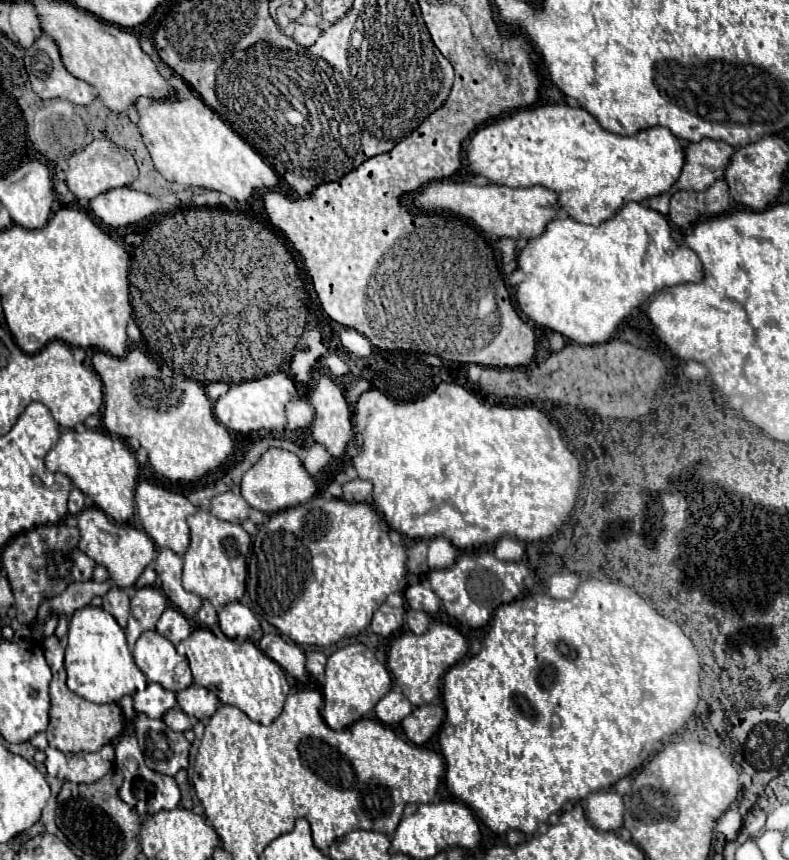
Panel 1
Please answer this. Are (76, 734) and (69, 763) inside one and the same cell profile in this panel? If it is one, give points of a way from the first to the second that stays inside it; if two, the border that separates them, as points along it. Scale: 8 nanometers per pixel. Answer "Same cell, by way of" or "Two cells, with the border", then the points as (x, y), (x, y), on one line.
Two cells, with the border (49, 746), (51, 748), (60, 750), (64, 753), (93, 753), (102, 750), (103, 746), (106, 746), (107, 744), (113, 744)

